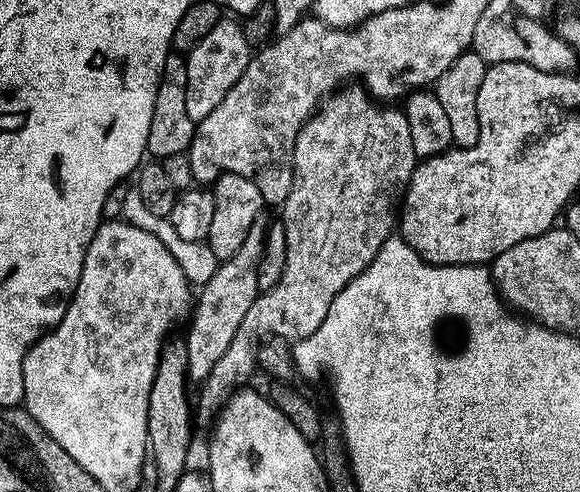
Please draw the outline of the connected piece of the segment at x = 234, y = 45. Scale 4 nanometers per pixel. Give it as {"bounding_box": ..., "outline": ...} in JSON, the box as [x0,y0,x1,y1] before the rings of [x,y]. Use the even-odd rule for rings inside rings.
{"bounding_box":[185,17,252,121],"outline":[[[223,17],[216,25],[212,25],[204,41],[200,41],[200,45],[196,45],[185,56],[188,69],[188,117],[196,121],[208,117],[208,113],[212,113],[212,109],[224,101],[228,89],[240,81],[252,58],[252,48],[244,37],[241,22],[229,18]]]}

